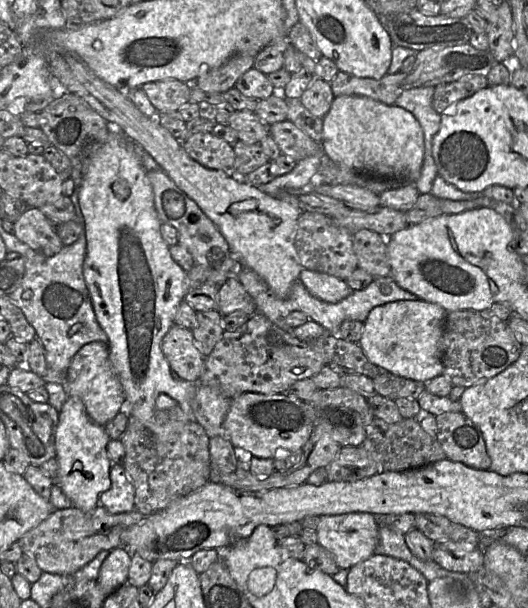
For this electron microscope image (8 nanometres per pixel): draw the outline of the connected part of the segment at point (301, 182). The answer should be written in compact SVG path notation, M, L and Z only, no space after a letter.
M321 151L296 163L294 169L276 176L272 181L256 186L261 192L270 196L277 196L286 190L300 190L309 188L312 178L317 174L324 152Z

